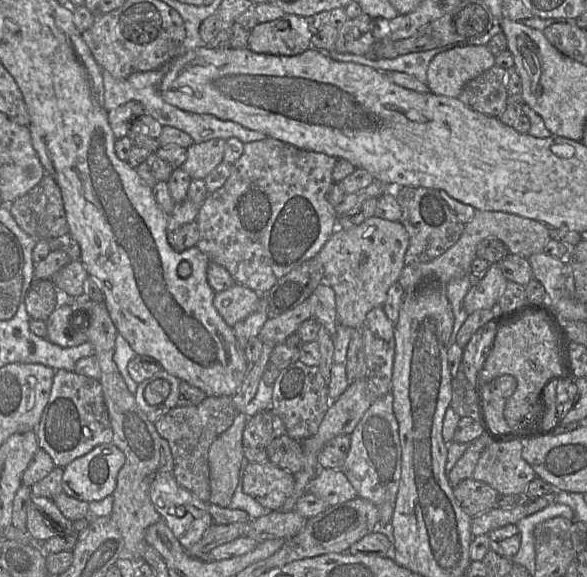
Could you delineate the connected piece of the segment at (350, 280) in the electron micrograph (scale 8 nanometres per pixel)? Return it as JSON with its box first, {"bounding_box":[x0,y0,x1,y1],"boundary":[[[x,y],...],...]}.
{"bounding_box":[318,216,409,330],"boundary":[[[377,216],[361,224],[335,230],[318,257],[323,265],[323,283],[335,292],[337,322],[352,330],[360,330],[369,311],[382,307],[389,288],[399,281],[405,267],[409,235],[401,222]]]}

